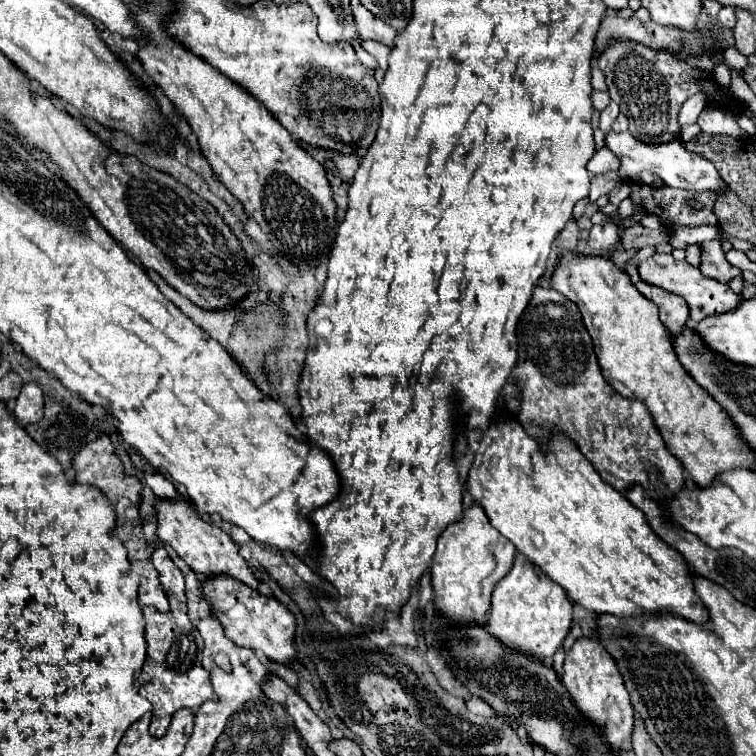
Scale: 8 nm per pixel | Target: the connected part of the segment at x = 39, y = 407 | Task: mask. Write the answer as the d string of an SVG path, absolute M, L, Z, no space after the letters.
M26 383L16 399L14 415L18 423L32 425L38 423L44 415L44 393L38 383Z

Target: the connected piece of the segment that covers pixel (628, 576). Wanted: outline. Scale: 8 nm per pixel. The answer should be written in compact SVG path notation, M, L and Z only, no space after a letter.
M504 419L504 421L496 421L492 425L494 429L490 429L490 439L484 439L484 459L474 459L472 469L468 473L468 481L466 481L466 489L468 493L474 497L474 501L478 505L484 507L490 523L494 529L498 529L508 541L512 541L516 545L516 551L522 553L526 559L530 559L530 563L538 565L552 581L556 581L566 593L568 597L582 605L584 609L596 613L596 615L618 615L618 617L640 617L644 613L672 613L672 615L680 615L692 623L706 623L710 619L706 605L696 597L694 591L694 581L692 581L692 569L686 563L686 559L682 559L682 555L678 551L674 551L670 545L666 545L646 523L644 513L640 509L636 509L622 493L618 493L614 487L610 487L606 481L602 481L602 477L594 471L592 463L584 459L584 455L578 451L578 447L574 447L574 443L570 443L570 439L562 437L562 435L554 435L554 439L550 441L548 453L542 453L538 443L524 431L524 427L516 421L516 419Z

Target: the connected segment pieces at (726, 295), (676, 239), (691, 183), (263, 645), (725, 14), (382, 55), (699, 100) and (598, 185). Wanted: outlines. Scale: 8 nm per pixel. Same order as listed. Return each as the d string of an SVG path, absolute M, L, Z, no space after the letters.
M654 255L652 259L644 261L638 267L638 271L640 271L642 281L646 281L650 285L656 285L656 287L660 287L668 293L684 297L684 301L690 307L690 319L694 323L698 323L698 321L702 321L704 317L710 317L710 315L720 315L720 313L732 311L734 307L738 307L738 303L742 303L742 297L736 295L728 285L704 277L700 273L700 269L692 267L688 261L676 261L672 255Z
M678 227L670 235L670 245L674 249L686 249L690 245L698 245L698 243L704 243L708 239L724 241L720 227Z
M608 131L608 133L606 133L606 139L604 139L604 145L620 159L620 163L622 163L620 175L622 175L622 177L636 179L638 173L642 173L642 171L652 171L652 173L660 175L660 177L666 181L668 187L680 187L680 189L688 189L688 191L712 189L712 191L716 191L718 195L722 195L724 189L726 189L726 183L724 183L722 177L718 175L716 167L714 167L708 159L686 151L682 141L670 141L670 143L652 145L652 143L642 143L640 139L634 139L634 137L630 135L630 131L624 131L624 133Z
M218 575L216 579L208 577L202 583L202 593L206 601L214 607L214 613L218 621L224 627L224 633L230 641L234 641L240 647L258 649L262 651L270 661L292 665L296 659L296 647L294 647L294 635L296 635L296 619L294 615L276 599L270 599L248 585L242 585L236 579L230 579L228 575Z
M722 7L720 13L718 13L718 21L720 21L722 27L726 27L726 29L734 29L734 25L736 25L734 9L732 9L732 7Z
M364 41L362 47L378 61L378 65L380 65L384 71L388 69L388 55L390 55L390 49L388 49L386 45L382 45L382 43L378 43L378 41Z
M702 93L692 95L692 97L682 105L680 115L678 115L680 131L682 131L684 125L692 125L692 123L696 123L696 119L698 119L698 115L702 113L704 107L706 107L706 99L704 99L704 95L702 95Z
M595 175L591 179L591 188L589 194L590 203L594 204L599 197L608 194L616 186L618 181L619 177L617 175Z

